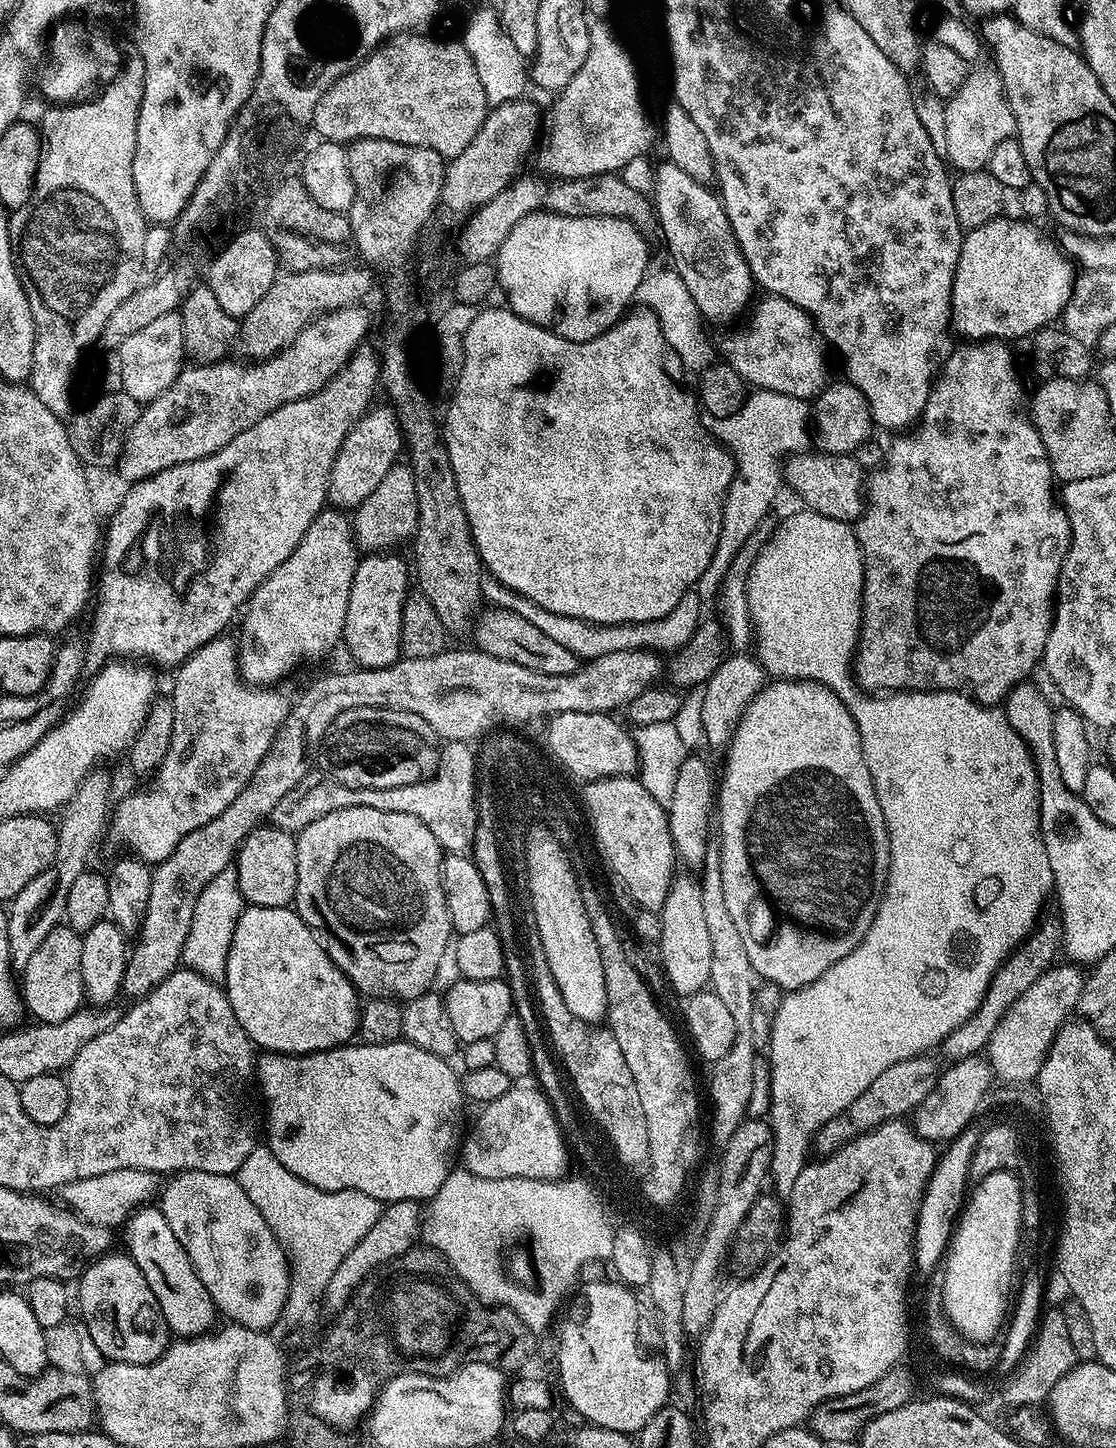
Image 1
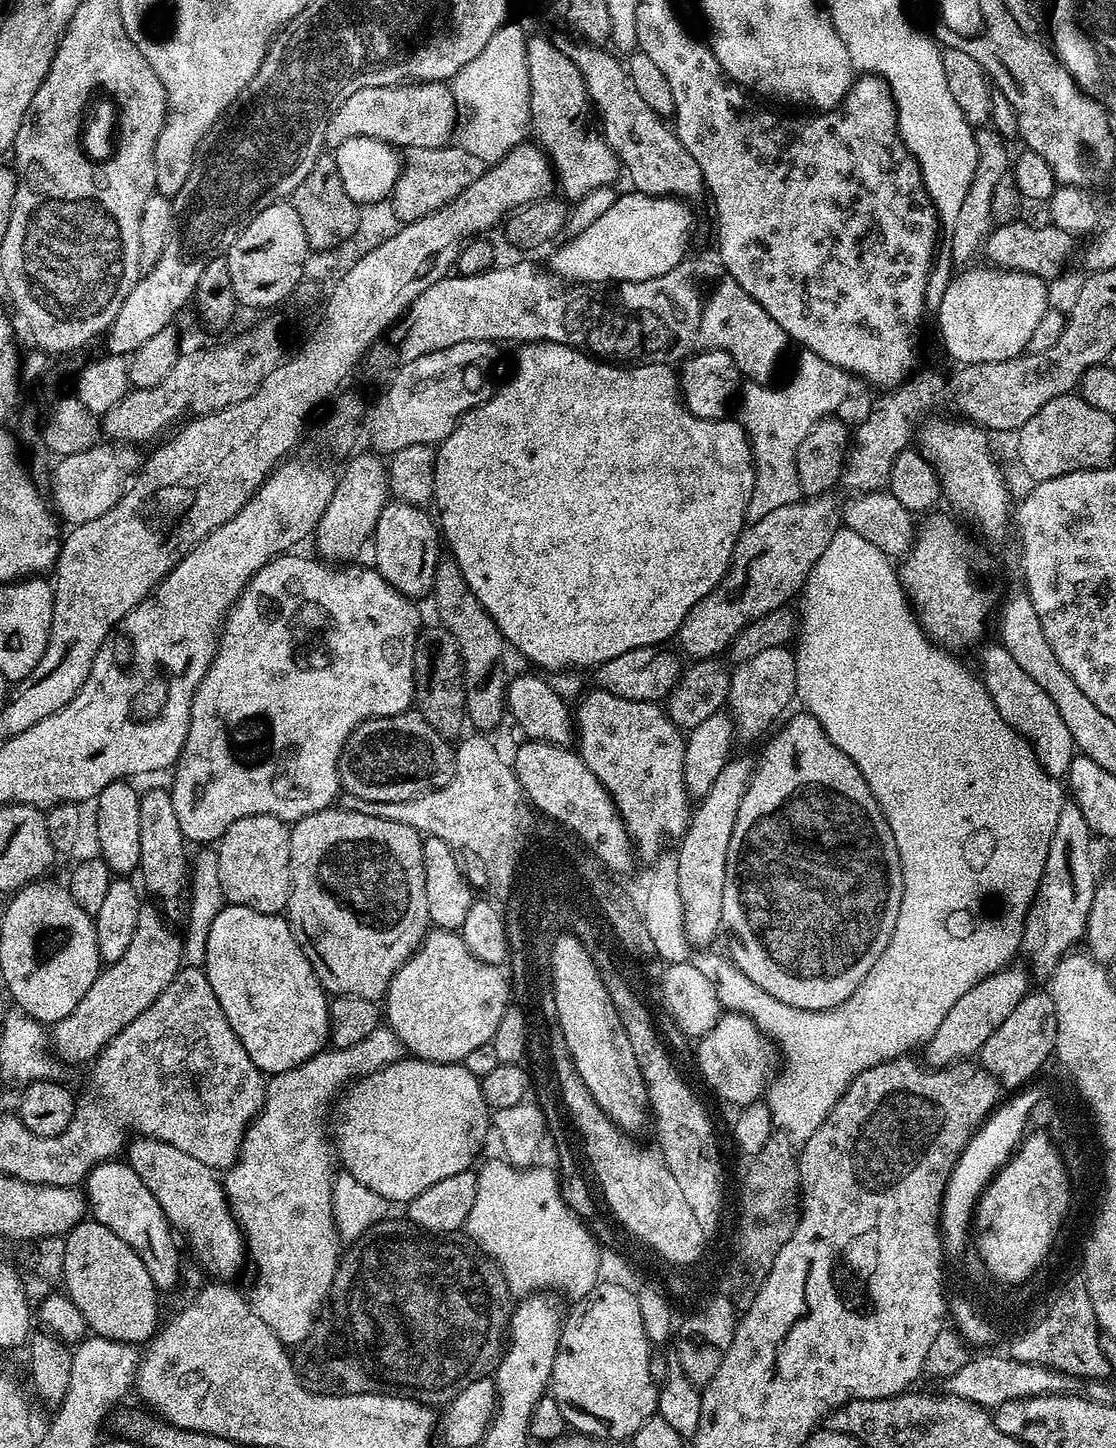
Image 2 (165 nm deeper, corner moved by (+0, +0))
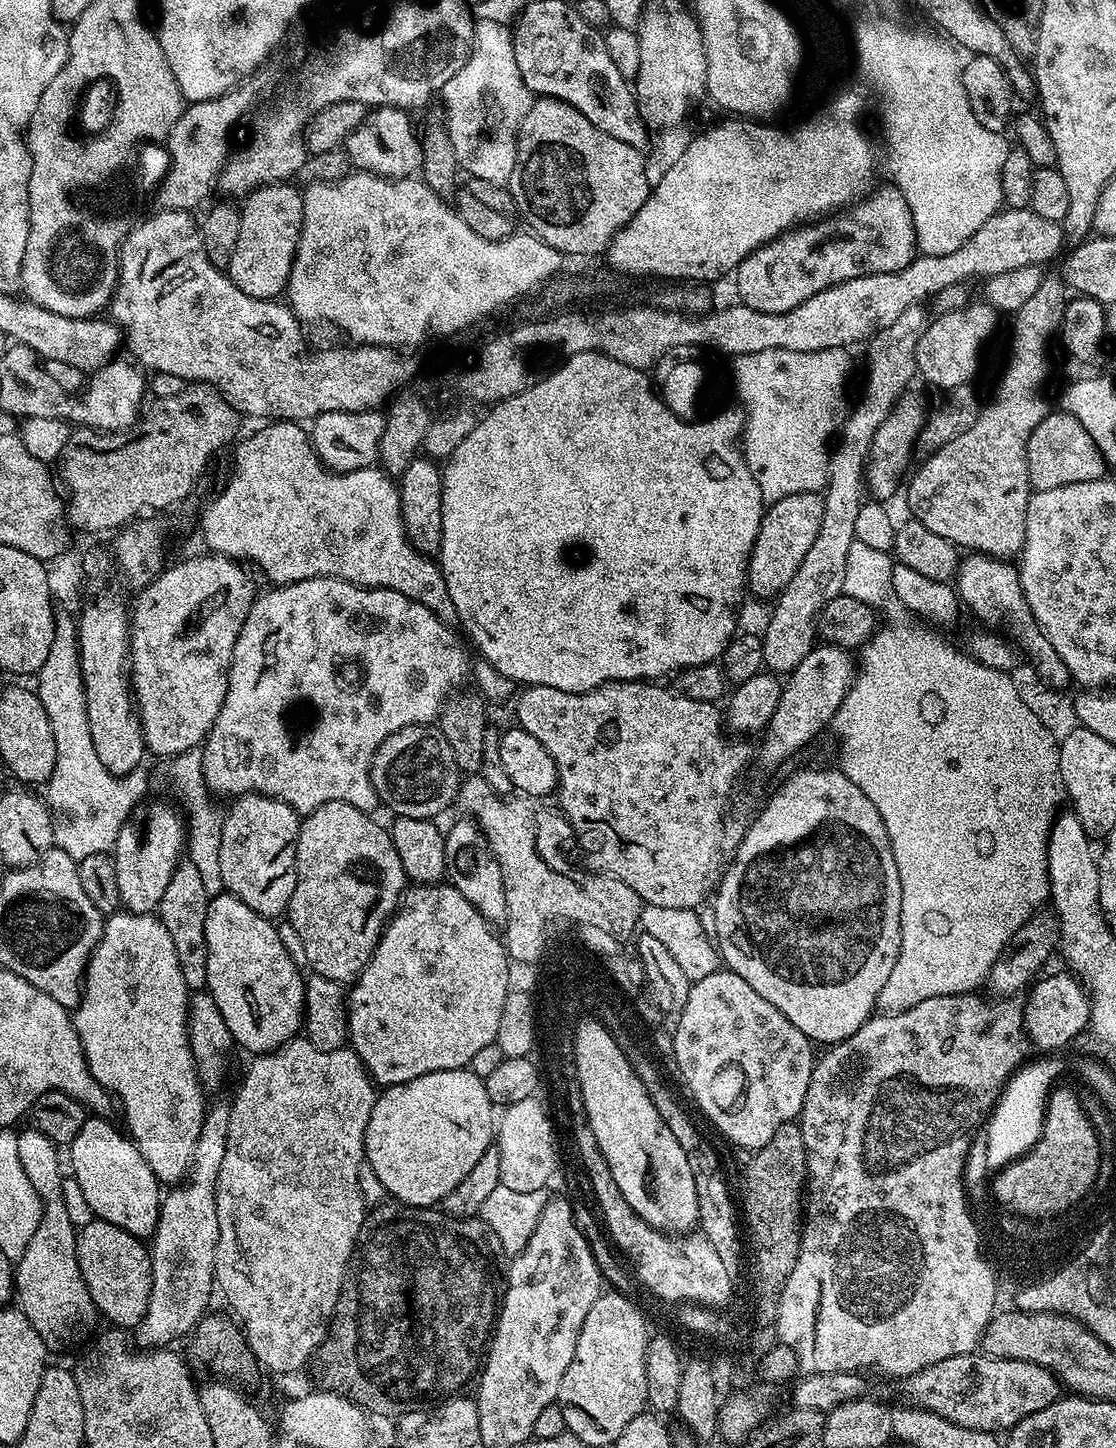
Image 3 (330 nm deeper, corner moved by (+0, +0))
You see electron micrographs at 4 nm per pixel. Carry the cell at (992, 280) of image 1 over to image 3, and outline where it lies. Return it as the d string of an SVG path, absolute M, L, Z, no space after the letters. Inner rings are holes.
M969 302L957 312L942 314L929 323L916 351L916 370L936 388L951 390L969 383L980 364L980 351L996 328L998 312L985 302Z

